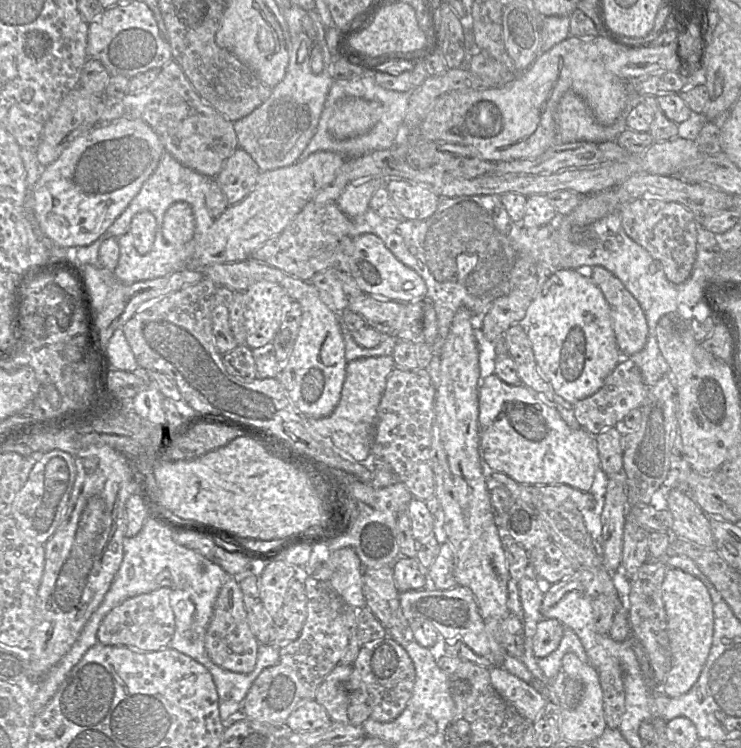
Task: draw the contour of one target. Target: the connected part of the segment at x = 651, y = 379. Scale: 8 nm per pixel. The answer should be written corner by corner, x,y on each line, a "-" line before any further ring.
655,331
648,333
644,348
630,359
638,367
648,388
654,386
660,378
669,373
669,365
661,354

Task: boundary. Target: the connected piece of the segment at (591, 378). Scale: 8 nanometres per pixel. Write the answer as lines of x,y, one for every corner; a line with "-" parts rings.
559,270
551,274
529,305
522,321
524,320
529,322
525,333
531,342
540,373
555,394
570,404
597,392
623,358
617,346
607,300
591,278
586,278
575,270

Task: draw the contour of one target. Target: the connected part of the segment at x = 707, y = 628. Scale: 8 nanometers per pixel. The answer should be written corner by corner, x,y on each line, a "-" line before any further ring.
678,568
667,571
662,595
668,621
672,665
662,684
661,693
669,698
677,698
693,687
706,664
714,631
713,603
707,586
699,578

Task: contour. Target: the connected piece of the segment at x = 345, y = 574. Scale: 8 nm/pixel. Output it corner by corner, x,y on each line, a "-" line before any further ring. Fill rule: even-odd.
346,547
332,552
327,565
331,569
330,584
343,603
355,609
366,607
363,594
364,567
355,550

